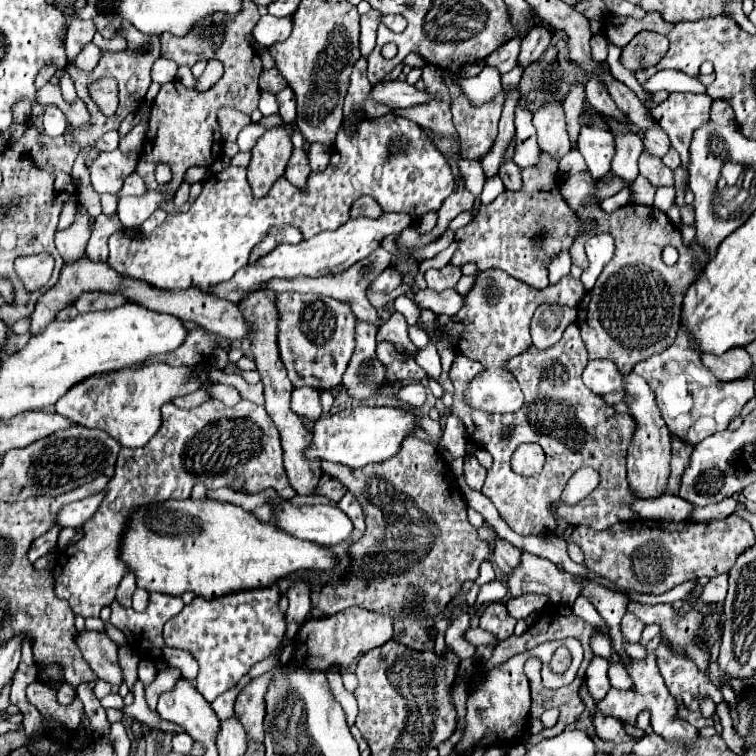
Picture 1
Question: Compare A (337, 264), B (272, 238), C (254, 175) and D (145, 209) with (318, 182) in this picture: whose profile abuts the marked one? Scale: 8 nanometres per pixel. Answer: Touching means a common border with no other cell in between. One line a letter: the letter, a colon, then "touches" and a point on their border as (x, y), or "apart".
A: touches (327, 230)
B: touches (268, 231)
C: touches (251, 188)
D: touches (130, 229)

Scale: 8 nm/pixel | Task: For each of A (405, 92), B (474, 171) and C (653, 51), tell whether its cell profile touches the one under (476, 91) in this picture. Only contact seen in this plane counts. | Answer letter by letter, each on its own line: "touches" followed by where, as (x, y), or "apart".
A: apart
B: apart
C: apart

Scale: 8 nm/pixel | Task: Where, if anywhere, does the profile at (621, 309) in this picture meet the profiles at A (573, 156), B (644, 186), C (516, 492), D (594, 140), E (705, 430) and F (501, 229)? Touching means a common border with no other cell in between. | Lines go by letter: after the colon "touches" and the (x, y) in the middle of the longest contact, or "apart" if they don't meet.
A: touches (575, 174)
B: touches (642, 204)
C: touches (582, 341)
D: touches (591, 175)
E: touches (667, 346)
F: touches (576, 214)

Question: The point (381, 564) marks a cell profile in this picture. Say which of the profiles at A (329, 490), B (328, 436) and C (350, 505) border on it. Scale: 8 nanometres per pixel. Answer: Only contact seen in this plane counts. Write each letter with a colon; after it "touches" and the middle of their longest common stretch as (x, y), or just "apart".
A: touches (337, 479)
B: touches (391, 456)
C: touches (362, 512)

